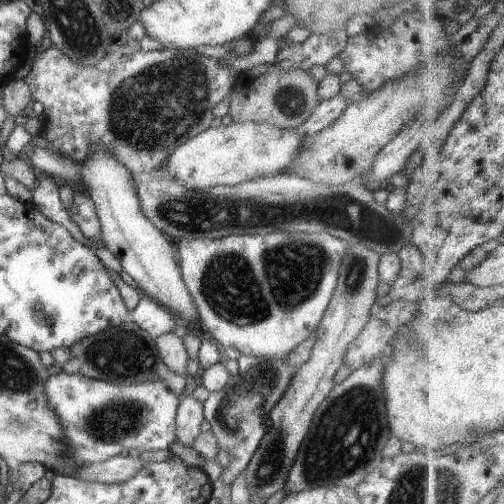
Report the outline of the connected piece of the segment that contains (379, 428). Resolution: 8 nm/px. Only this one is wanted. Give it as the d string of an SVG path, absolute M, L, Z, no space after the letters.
M382 353L359 365L345 379L335 383L317 406L285 478L287 494L315 487L354 489L384 459L381 450L390 434L381 388L385 362L387 356Z

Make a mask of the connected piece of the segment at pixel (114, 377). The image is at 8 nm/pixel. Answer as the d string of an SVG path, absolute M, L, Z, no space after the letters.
M125 321L117 327L109 327L95 335L83 337L69 348L71 360L61 366L68 375L80 374L92 379L131 384L162 380L167 390L178 398L182 397L184 376L167 368L158 353L154 339L136 324Z

